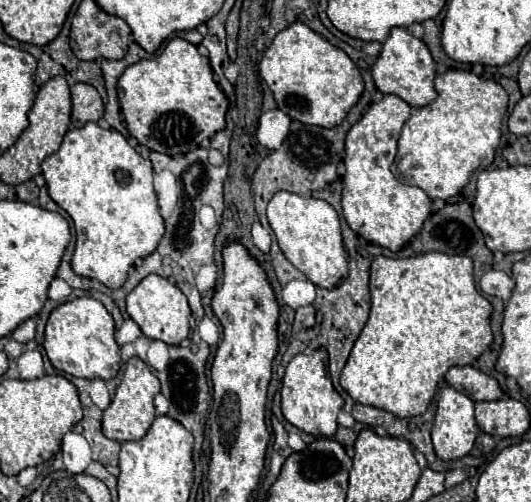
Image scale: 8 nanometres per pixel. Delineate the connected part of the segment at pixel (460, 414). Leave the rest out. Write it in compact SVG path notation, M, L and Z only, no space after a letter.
M451 386L441 392L431 430L433 448L441 460L457 460L471 452L479 434L473 406L475 402L469 396L453 390Z

